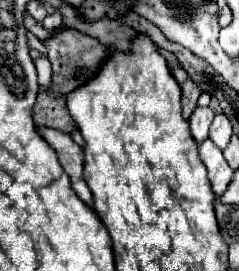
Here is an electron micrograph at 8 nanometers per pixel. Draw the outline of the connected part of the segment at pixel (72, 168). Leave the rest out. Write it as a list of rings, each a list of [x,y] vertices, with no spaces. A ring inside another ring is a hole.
[[[37,128],[37,130],[49,142],[49,146],[57,152],[59,162],[61,162],[63,170],[69,174],[71,184],[77,190],[79,198],[91,206],[93,204],[91,190],[89,190],[87,182],[83,180],[83,148],[79,144],[75,144],[71,140],[71,136],[61,130],[55,130],[55,128]]]

